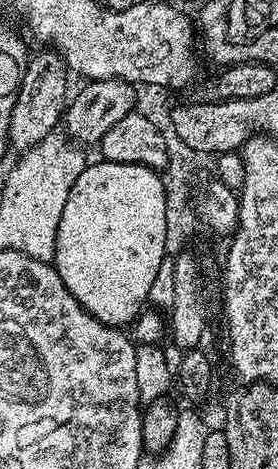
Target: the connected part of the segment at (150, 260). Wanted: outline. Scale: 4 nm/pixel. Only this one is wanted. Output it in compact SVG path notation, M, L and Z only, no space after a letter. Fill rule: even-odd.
M91 161L76 176L76 184L68 192L68 204L60 216L60 228L56 228L56 248L52 263L55 272L64 280L64 288L96 320L109 326L126 328L143 313L149 299L152 282L160 270L165 250L165 192L163 175L147 166Z

